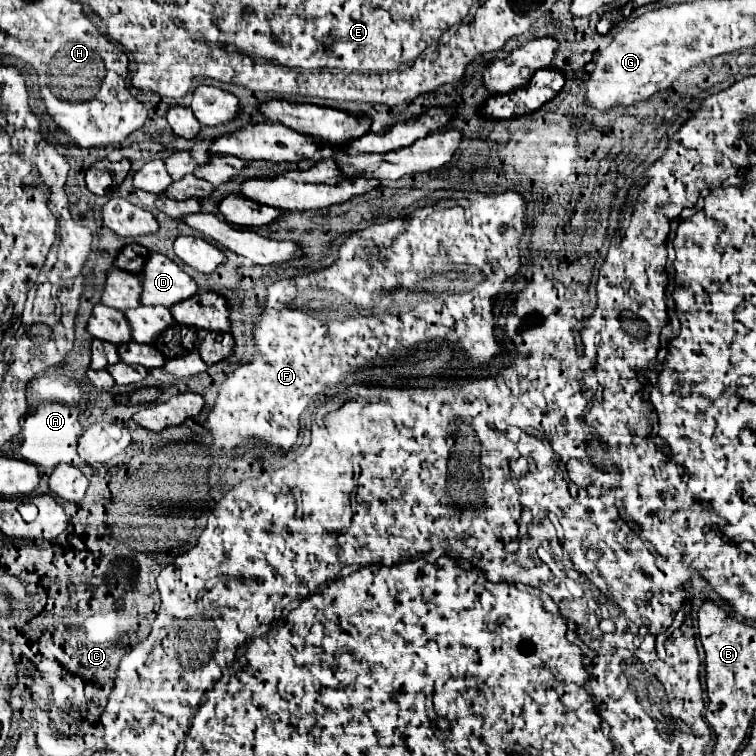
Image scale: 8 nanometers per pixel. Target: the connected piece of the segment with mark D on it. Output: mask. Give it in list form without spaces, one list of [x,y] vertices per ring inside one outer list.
[[[151,254],[143,268],[143,294],[145,306],[173,306],[199,292],[197,282],[181,270],[165,254]]]

